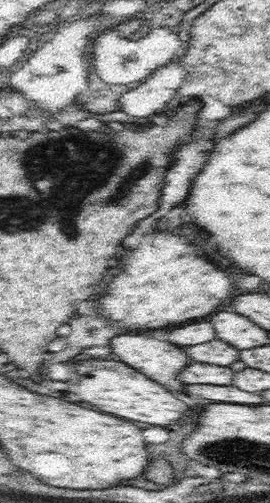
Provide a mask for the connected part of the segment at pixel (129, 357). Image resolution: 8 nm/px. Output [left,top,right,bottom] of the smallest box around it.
[111,334,191,390]

